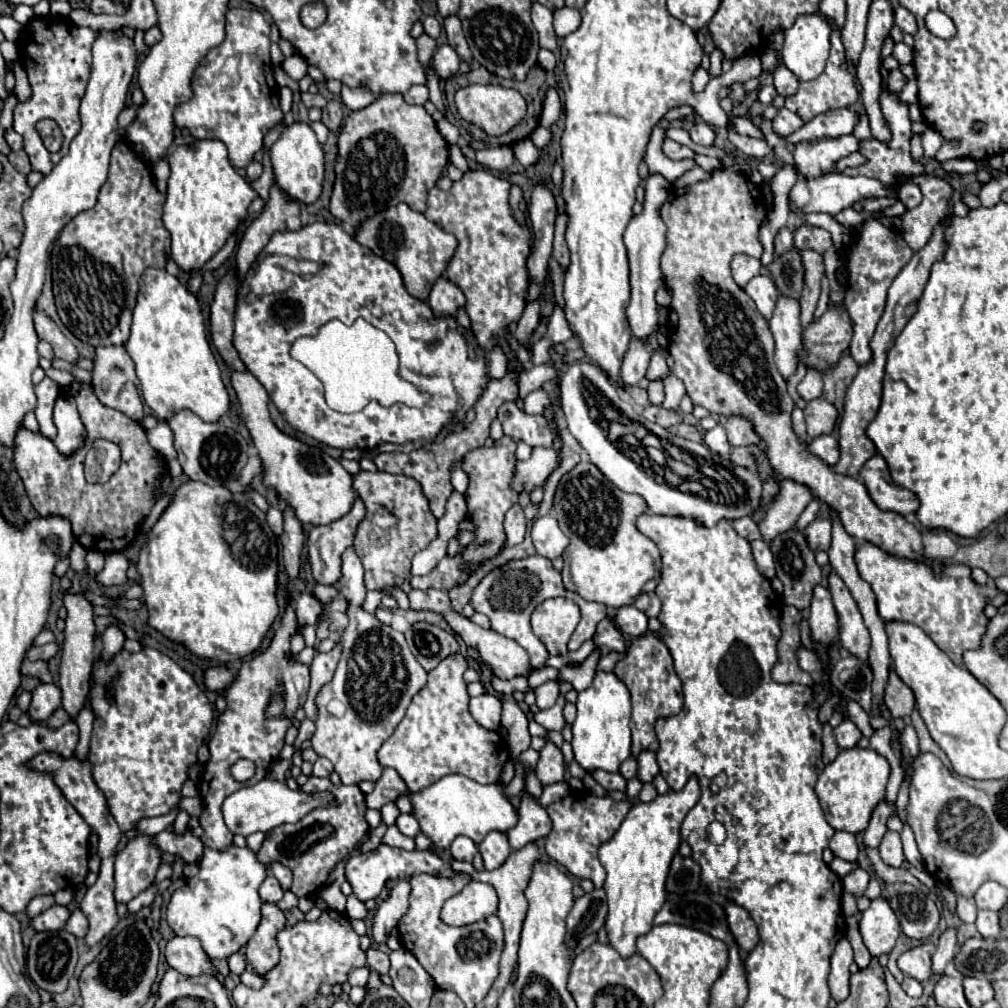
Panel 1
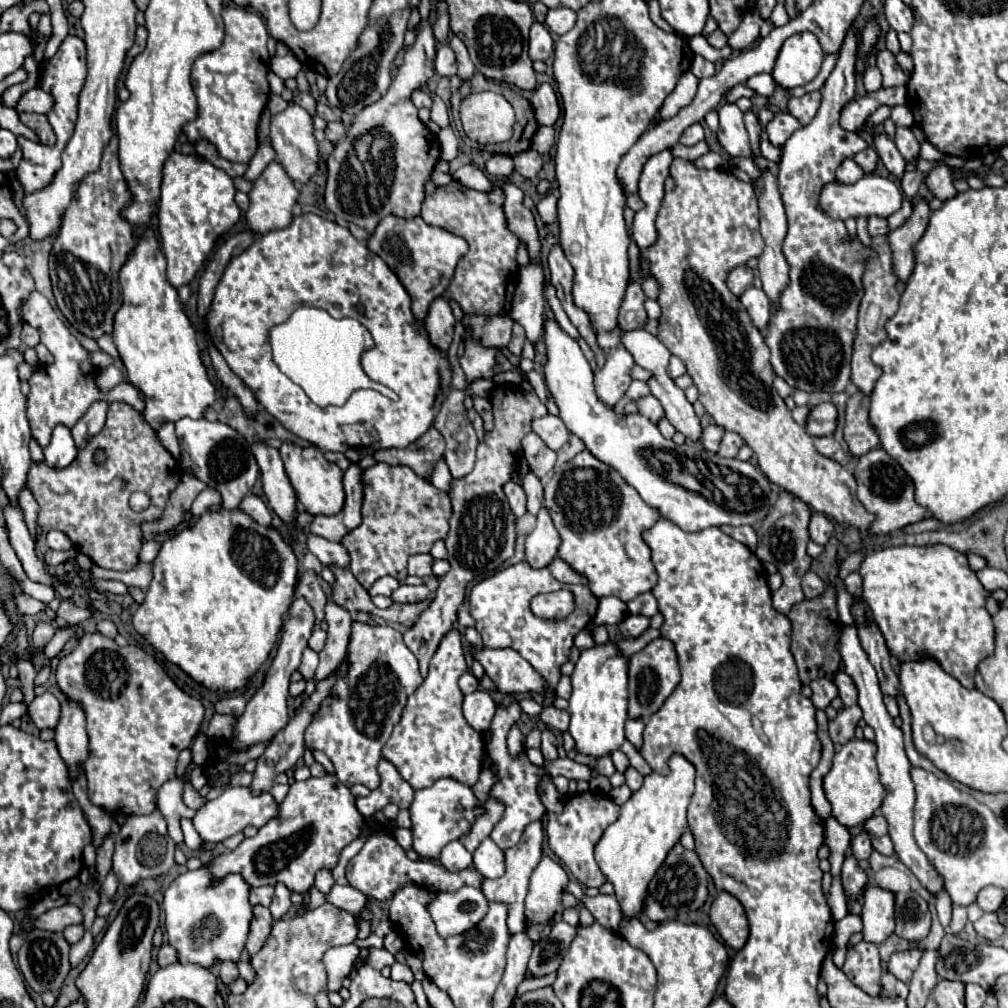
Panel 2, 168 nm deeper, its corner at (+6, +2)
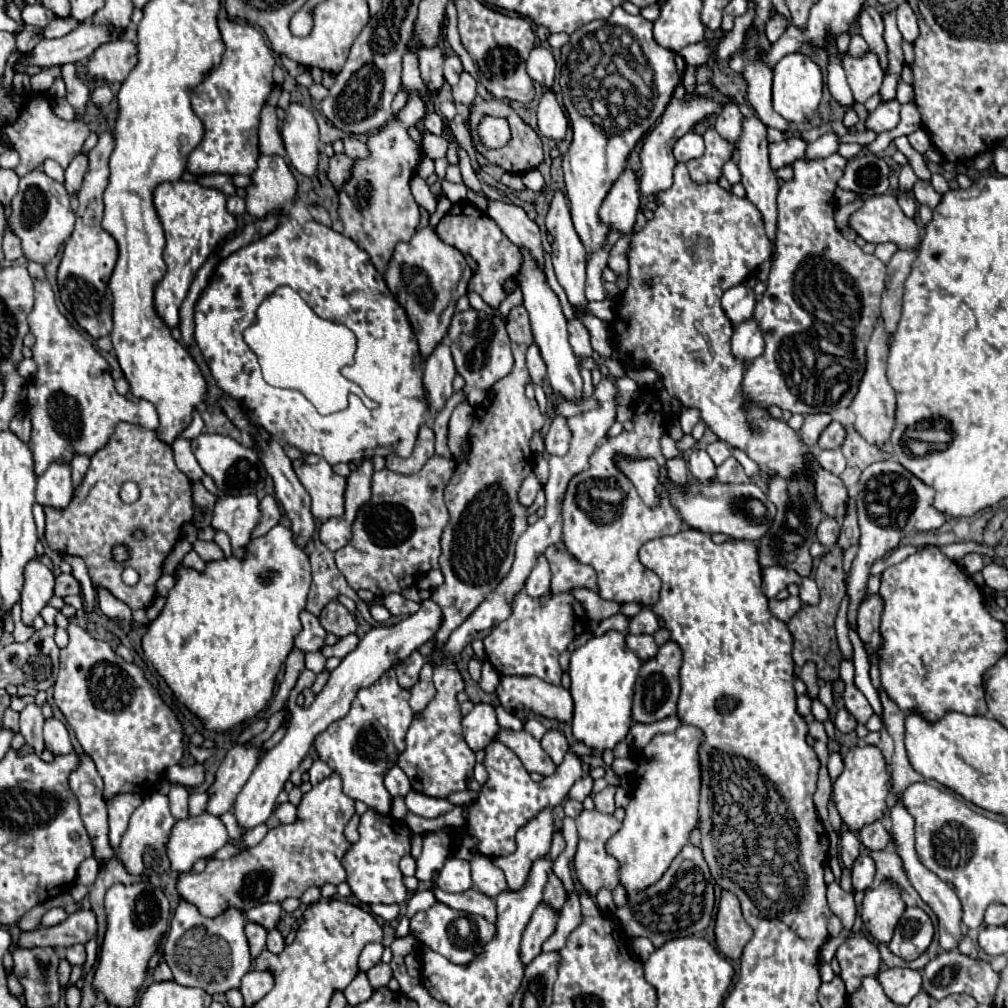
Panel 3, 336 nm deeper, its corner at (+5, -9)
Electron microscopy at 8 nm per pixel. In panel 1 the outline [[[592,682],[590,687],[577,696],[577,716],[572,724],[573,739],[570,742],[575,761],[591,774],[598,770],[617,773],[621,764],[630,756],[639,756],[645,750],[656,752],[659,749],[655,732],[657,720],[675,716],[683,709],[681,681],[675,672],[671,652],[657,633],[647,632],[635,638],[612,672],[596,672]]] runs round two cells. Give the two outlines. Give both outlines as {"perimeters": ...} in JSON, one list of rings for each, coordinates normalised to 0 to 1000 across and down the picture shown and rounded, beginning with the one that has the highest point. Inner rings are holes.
{"perimeters":[[[[639,628],[630,633],[619,646],[619,652],[612,656],[607,667],[620,679],[625,688],[627,750],[634,750],[640,744],[651,746],[654,743],[650,726],[652,714],[674,708],[679,699],[677,679],[670,667],[666,647],[652,628]]],[[[591,667],[587,677],[572,690],[572,710],[567,718],[568,733],[565,736],[568,749],[583,767],[593,764],[612,767],[616,758],[627,750],[627,698],[624,684],[608,667]]]]}

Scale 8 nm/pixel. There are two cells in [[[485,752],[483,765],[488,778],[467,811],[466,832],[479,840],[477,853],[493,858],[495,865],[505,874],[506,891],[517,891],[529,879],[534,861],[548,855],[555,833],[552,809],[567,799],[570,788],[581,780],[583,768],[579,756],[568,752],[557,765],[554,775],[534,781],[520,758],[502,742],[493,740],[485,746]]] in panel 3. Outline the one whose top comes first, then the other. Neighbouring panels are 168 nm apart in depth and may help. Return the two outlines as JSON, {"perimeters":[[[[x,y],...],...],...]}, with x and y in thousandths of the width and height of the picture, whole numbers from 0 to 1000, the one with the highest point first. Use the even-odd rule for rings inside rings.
{"perimeters":[[[[489,734],[481,740],[481,746],[479,759],[484,765],[484,772],[469,800],[463,805],[462,825],[475,833],[473,846],[491,852],[511,845],[512,827],[516,821],[522,819],[541,802],[549,803],[563,793],[565,782],[576,774],[578,762],[574,750],[563,746],[560,754],[553,759],[550,769],[530,775],[516,752],[498,736]]],[[[547,801],[538,804],[512,827],[513,841],[509,847],[489,852],[501,867],[502,884],[513,884],[521,879],[525,872],[530,854],[544,848],[547,841],[549,811]]]]}

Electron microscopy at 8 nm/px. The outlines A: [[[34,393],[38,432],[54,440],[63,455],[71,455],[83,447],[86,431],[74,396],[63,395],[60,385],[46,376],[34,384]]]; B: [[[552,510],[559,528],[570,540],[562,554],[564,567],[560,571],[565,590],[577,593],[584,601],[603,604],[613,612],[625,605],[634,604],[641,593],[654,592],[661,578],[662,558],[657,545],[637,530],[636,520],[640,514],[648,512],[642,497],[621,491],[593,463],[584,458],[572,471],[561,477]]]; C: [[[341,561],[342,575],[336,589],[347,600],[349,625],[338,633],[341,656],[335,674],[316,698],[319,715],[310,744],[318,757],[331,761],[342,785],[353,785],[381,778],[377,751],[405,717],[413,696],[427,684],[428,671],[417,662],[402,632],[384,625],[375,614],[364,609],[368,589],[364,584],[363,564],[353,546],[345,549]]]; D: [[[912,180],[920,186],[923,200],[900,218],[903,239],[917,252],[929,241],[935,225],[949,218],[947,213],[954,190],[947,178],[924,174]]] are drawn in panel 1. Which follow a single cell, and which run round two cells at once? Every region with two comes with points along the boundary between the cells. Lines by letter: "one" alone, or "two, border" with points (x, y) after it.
A: two, border (62, 395), (53, 403), (52, 421), (56, 431), (55, 439)
B: one
C: one
D: one

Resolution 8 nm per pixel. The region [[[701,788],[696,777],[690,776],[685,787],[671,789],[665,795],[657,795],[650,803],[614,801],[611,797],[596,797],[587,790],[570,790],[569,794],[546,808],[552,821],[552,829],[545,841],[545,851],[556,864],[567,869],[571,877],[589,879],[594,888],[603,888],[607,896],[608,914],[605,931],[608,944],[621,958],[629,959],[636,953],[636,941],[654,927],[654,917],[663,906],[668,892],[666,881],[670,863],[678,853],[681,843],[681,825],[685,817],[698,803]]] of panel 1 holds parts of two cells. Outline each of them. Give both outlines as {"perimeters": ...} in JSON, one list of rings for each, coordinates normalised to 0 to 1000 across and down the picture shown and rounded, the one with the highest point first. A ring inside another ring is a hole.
{"perimeters":[[[[685,770],[680,781],[652,789],[645,797],[631,796],[616,815],[614,823],[593,842],[593,852],[601,864],[597,878],[602,889],[603,907],[600,924],[603,937],[616,950],[631,945],[631,934],[649,920],[649,910],[658,899],[663,885],[661,874],[665,856],[676,836],[676,818],[692,797],[695,782],[690,771]]],[[[565,784],[564,788],[542,802],[548,822],[541,834],[541,844],[552,857],[563,862],[566,870],[584,872],[589,881],[597,881],[601,864],[593,852],[593,842],[612,826],[616,815],[627,801],[623,795],[609,795],[606,791],[591,791],[582,784]]]]}

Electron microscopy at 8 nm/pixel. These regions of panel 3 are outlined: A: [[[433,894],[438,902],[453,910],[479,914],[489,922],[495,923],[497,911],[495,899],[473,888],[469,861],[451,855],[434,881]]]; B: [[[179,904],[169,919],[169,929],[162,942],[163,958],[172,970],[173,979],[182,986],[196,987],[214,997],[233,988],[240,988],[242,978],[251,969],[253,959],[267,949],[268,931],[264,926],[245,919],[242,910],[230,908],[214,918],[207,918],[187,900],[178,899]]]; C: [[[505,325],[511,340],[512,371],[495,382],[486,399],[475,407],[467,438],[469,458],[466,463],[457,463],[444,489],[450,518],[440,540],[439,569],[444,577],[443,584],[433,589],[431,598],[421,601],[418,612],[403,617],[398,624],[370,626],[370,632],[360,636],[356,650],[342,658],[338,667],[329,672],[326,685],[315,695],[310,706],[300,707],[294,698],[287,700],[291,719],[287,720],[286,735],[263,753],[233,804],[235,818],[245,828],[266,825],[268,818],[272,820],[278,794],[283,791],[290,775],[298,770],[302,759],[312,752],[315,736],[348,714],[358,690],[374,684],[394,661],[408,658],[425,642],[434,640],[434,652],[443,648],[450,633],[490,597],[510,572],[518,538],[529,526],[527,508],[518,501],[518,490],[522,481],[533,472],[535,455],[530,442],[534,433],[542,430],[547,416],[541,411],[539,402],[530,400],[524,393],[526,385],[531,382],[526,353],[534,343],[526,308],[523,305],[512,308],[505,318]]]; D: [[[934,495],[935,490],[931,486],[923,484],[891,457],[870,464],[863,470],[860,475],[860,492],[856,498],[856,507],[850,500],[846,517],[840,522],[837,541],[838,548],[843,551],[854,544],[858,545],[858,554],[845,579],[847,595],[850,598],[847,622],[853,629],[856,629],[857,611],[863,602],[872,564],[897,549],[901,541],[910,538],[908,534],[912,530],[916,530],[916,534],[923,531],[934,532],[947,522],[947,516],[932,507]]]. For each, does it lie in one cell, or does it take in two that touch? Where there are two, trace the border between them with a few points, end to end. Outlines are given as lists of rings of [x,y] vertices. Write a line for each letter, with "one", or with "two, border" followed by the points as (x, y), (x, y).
A: two, border (434, 886), (436, 885), (441, 889), (451, 892), (461, 891), (469, 887), (472, 888)
B: two, border (246, 920), (244, 922), (244, 931), (247, 937), (248, 950), (253, 958)
C: two, border (431, 598), (441, 610), (441, 622), (433, 639)
D: two, border (855, 507), (859, 530), (858, 543)

